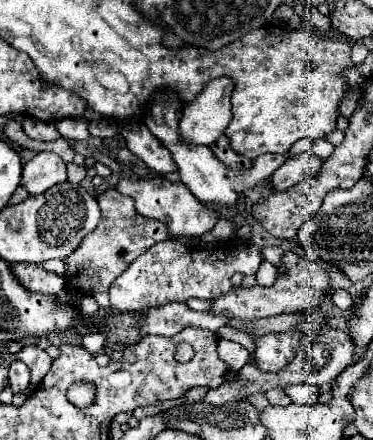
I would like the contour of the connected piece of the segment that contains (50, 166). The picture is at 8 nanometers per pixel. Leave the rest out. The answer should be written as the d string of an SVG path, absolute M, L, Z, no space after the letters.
M40 152L26 166L22 174L22 186L36 196L46 192L58 182L66 180L66 162L56 152Z

